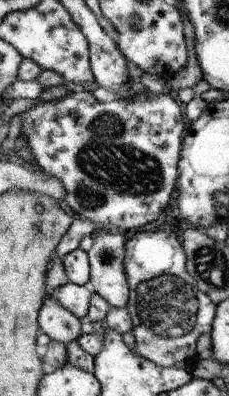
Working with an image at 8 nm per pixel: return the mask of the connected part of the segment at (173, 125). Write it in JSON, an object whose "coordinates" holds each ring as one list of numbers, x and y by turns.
{"coordinates":[[82,89,55,101,39,99,29,110,19,113,22,119,20,136,29,141,34,165,63,183,66,204,78,216,85,216,106,230,113,232,120,228,129,234,134,228,142,228,160,216,170,204,176,180,179,180,176,164,179,164,180,144,183,144,184,116,178,104,168,98,168,93,157,97,148,90,136,93,133,101,111,98,100,102,92,92]]}

